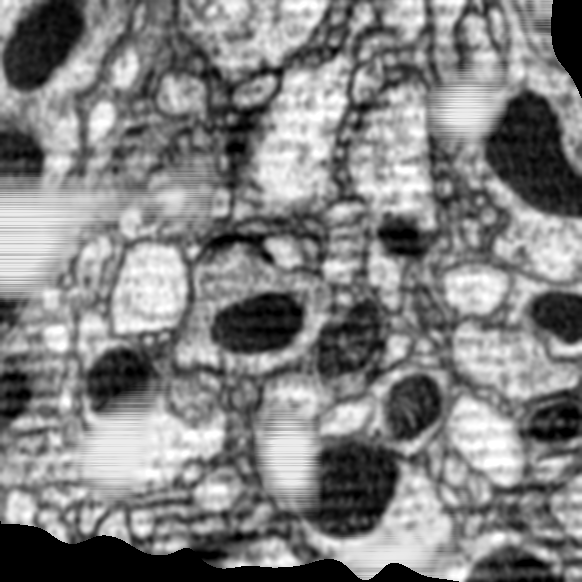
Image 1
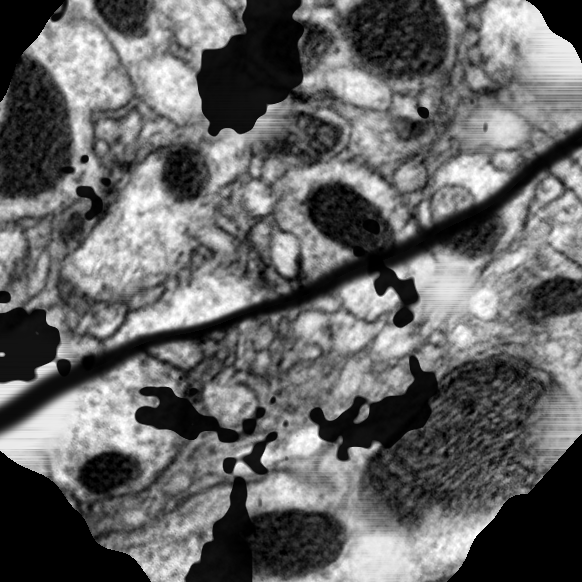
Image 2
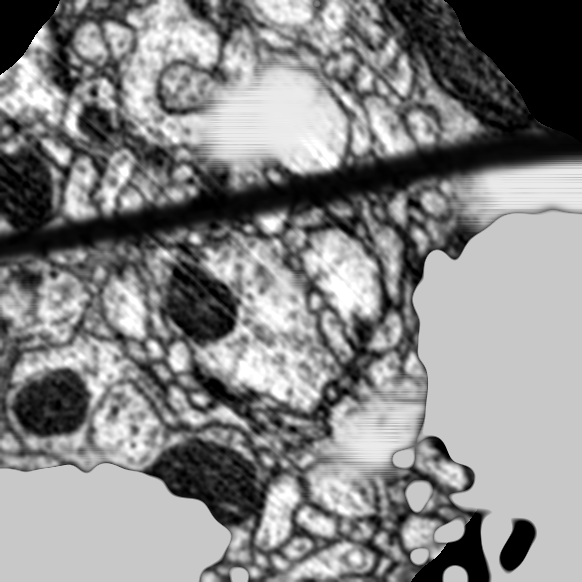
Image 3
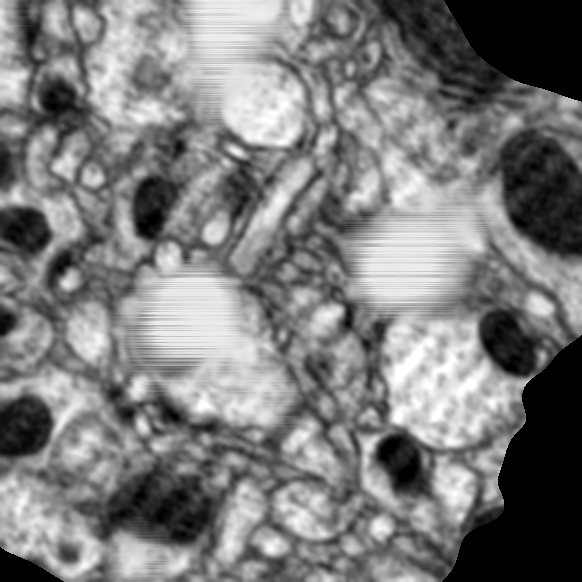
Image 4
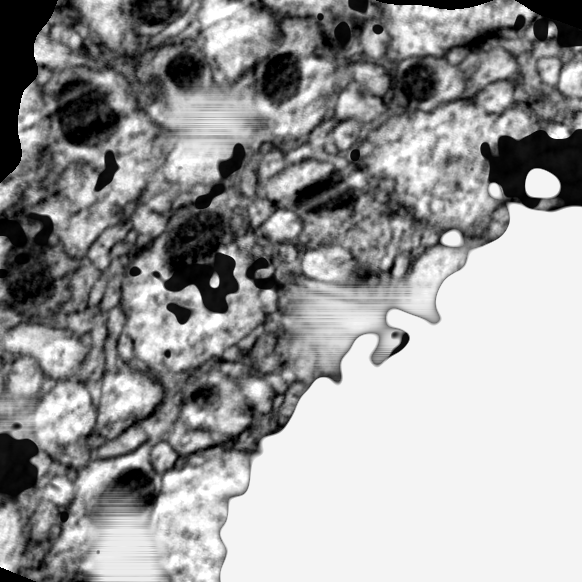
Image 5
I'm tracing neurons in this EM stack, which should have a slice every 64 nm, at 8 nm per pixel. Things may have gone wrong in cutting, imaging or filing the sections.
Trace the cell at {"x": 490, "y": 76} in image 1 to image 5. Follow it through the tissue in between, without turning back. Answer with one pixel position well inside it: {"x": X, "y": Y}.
{"x": 62, "y": 418}

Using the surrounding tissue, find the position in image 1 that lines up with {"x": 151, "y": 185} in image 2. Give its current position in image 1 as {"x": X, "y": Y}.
{"x": 416, "y": 206}

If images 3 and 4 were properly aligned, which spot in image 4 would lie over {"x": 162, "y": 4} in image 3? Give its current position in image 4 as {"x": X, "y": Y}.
{"x": 132, "y": 0}

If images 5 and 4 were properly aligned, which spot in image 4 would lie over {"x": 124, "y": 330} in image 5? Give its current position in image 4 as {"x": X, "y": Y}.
{"x": 238, "y": 432}

